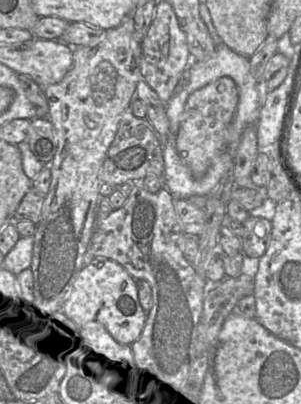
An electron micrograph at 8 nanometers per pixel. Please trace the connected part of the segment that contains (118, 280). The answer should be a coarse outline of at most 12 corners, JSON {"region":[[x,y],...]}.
{"region":[[94,257],[62,308],[126,343],[147,319],[137,279]]}

